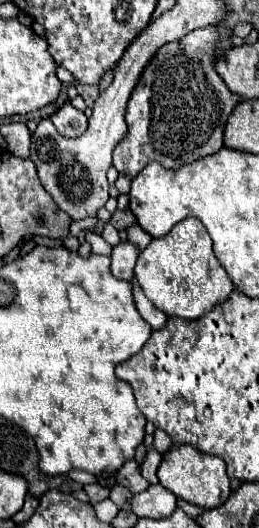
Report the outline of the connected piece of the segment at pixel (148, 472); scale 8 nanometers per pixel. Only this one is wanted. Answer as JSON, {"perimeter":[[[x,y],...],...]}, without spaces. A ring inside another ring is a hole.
{"perimeter":[[[150,448],[148,450],[148,456],[146,456],[146,460],[144,460],[144,464],[142,464],[142,476],[150,482],[150,484],[158,484],[158,478],[156,478],[156,470],[158,470],[158,466],[160,466],[160,460],[162,460],[162,456],[154,450],[154,448]]]}

